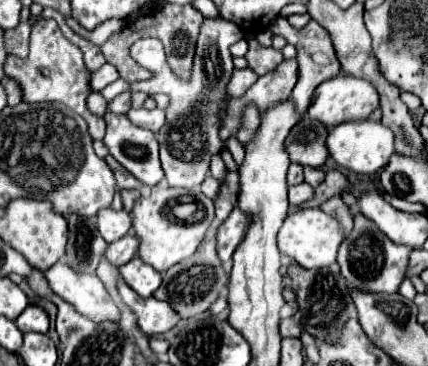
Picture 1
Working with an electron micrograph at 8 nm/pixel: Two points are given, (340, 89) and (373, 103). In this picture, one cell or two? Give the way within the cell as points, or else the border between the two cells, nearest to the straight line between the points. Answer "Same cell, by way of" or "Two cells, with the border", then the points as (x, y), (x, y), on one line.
Same cell, by way of (350, 86)

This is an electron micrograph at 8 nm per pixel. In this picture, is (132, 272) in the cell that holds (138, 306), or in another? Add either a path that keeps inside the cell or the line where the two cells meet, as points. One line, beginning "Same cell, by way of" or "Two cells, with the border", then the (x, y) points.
Two cells, with the border (119, 276), (124, 278), (124, 281), (135, 291), (135, 294), (139, 295), (139, 298), (147, 299), (153, 296)

